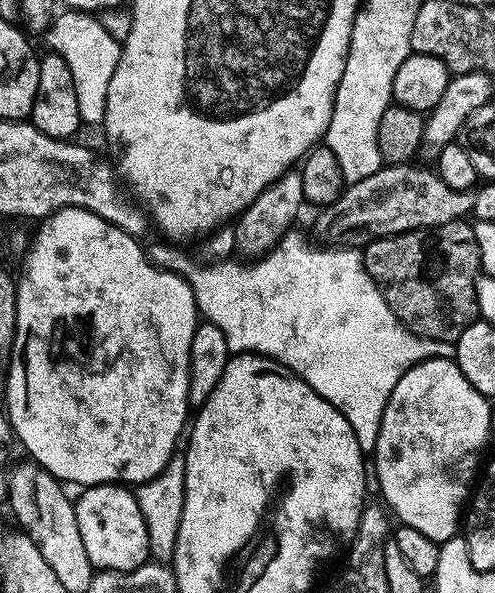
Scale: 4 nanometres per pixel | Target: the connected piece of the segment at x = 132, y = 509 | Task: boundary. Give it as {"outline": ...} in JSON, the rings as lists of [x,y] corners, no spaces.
{"outline":[[[95,484],[82,492],[75,500],[79,533],[94,569],[130,572],[143,566],[150,559],[149,543],[136,495],[120,484]]]}

